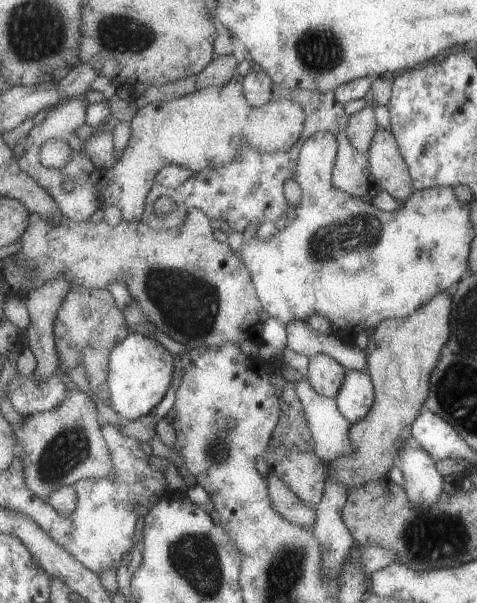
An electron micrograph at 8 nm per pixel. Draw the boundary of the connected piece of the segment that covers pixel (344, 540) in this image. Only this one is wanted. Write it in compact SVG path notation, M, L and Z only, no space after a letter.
M331 478L323 480L322 497L313 506L315 522L313 522L311 534L319 542L321 576L325 576L325 578L338 578L343 563L346 561L347 552L355 544L354 537L349 534L349 530L341 518L341 510L343 510L346 500L345 488L339 482L333 482Z

